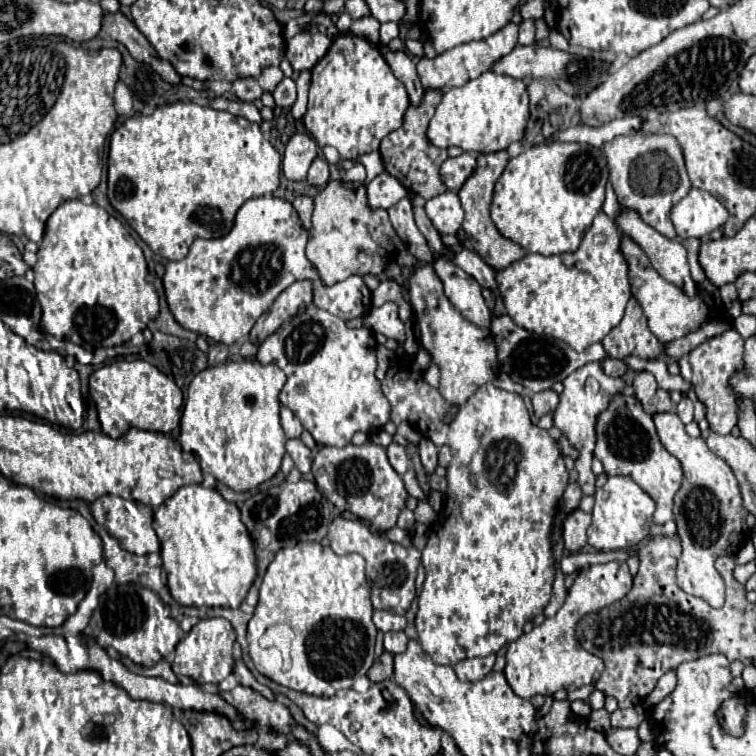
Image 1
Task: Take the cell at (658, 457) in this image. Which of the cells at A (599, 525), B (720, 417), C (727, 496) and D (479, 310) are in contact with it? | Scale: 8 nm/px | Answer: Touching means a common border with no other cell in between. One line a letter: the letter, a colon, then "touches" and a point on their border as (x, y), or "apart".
A: touches (641, 489)
B: apart
C: touches (676, 458)
D: apart

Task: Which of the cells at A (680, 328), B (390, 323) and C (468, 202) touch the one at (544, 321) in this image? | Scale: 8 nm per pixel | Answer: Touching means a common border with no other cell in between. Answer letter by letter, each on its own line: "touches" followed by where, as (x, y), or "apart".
A: touches (627, 266)
B: apart
C: touches (511, 264)

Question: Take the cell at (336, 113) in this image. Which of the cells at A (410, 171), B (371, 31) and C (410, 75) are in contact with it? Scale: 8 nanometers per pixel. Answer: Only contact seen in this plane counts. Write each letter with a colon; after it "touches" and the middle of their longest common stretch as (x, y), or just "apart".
A: touches (394, 129)
B: touches (363, 37)
C: touches (395, 75)

